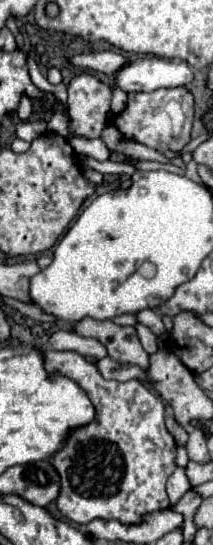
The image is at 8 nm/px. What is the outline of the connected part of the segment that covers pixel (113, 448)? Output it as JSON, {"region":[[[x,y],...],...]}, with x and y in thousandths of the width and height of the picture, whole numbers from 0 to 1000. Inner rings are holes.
{"region":[[[178,639],[178,646],[207,653],[216,683],[319,690],[329,697],[347,697],[394,719],[413,719],[413,730],[451,749],[432,778],[338,785],[319,807],[300,811],[300,822],[282,822],[282,829],[244,833],[235,840],[282,873],[282,910],[263,914],[282,943],[357,961],[413,961],[441,950],[554,954],[573,961],[648,961],[676,943],[779,936],[798,928],[798,917],[770,892],[789,873],[826,862],[826,811],[770,782],[770,734],[657,697],[488,697],[460,675],[357,646],[272,646],[225,639]]]}

